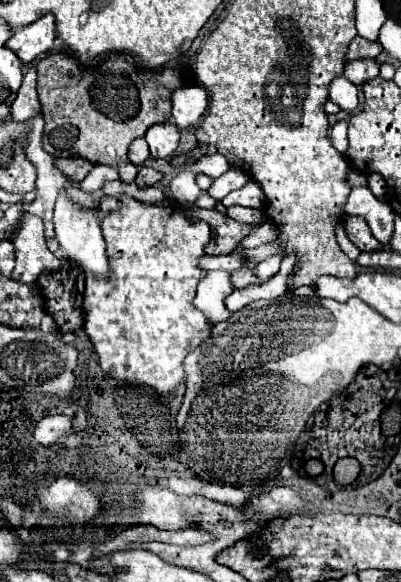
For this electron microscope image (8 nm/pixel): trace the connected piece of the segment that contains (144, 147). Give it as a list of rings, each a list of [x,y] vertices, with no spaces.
[[[140,137],[140,139],[134,139],[134,141],[130,143],[130,147],[128,147],[128,157],[130,157],[130,161],[132,161],[134,165],[144,163],[146,157],[150,157],[150,153],[148,153],[148,143],[146,143],[142,137]]]

